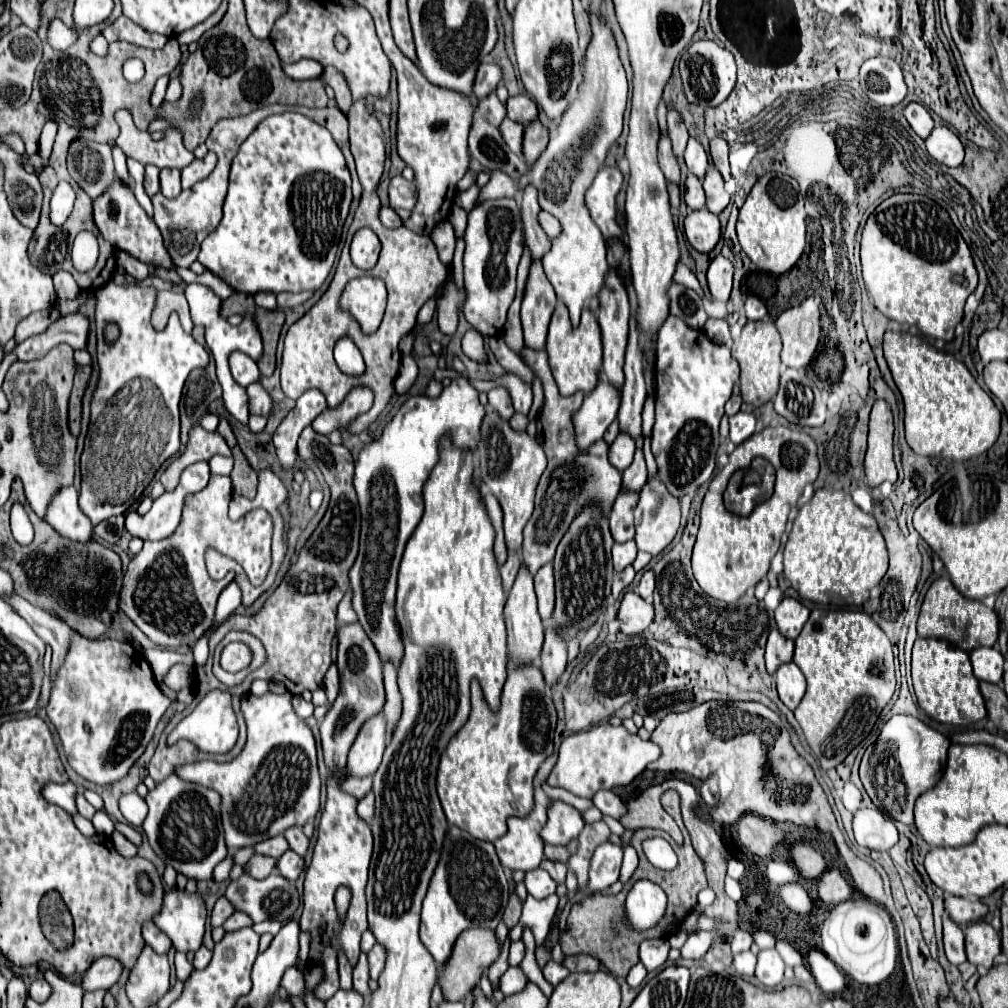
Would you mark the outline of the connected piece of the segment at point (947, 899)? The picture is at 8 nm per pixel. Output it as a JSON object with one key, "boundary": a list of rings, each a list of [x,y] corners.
{"boundary":[[[944,895],[944,907],[946,907],[946,913],[950,915],[950,919],[954,923],[962,923],[962,925],[978,921],[988,913],[988,907],[982,901],[954,897],[954,895]]]}

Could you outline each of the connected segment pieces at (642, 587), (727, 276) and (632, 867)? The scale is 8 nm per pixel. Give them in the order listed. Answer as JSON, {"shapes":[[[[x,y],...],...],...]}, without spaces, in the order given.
{"shapes":[[[[644,571],[642,579],[640,579],[640,585],[638,585],[638,593],[640,593],[648,603],[652,601],[654,587],[656,587],[656,583],[654,583],[654,573],[652,573],[652,571]]],[[[718,255],[710,263],[710,269],[708,269],[708,287],[710,287],[710,293],[712,293],[712,297],[716,301],[726,303],[730,299],[732,273],[734,273],[732,263],[726,257],[722,257],[722,255]]],[[[626,847],[626,849],[624,849],[624,863],[622,863],[620,881],[626,883],[626,881],[632,877],[632,873],[636,871],[636,867],[638,867],[638,853],[636,853],[634,847]]]]}

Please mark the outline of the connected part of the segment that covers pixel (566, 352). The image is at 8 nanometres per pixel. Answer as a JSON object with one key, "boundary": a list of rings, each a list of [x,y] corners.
{"boundary":[[[564,303],[556,305],[556,311],[550,321],[548,341],[546,341],[546,353],[550,359],[550,367],[554,373],[554,379],[558,383],[558,389],[562,395],[572,395],[574,391],[590,393],[598,383],[598,369],[602,363],[602,333],[598,331],[596,315],[584,307],[582,319],[578,327],[570,327],[570,317]]]}

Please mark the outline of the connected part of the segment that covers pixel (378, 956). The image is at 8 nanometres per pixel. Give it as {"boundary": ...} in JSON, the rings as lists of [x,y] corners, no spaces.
{"boundary":[[[374,945],[372,951],[368,953],[368,965],[370,965],[370,979],[376,981],[380,971],[384,969],[384,959],[386,959],[386,953],[380,945]]]}

